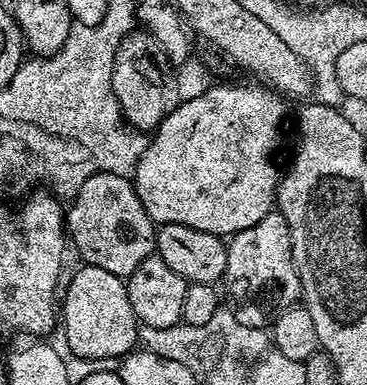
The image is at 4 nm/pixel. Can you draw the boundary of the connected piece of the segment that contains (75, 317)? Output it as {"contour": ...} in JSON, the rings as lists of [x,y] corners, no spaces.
{"contour":[[[87,264],[68,282],[68,291],[62,294],[62,330],[68,346],[80,358],[116,358],[120,360],[133,349],[136,342],[138,323],[134,316],[134,308],[130,308],[130,296],[125,279],[114,272],[106,272],[106,268],[98,268]]]}

